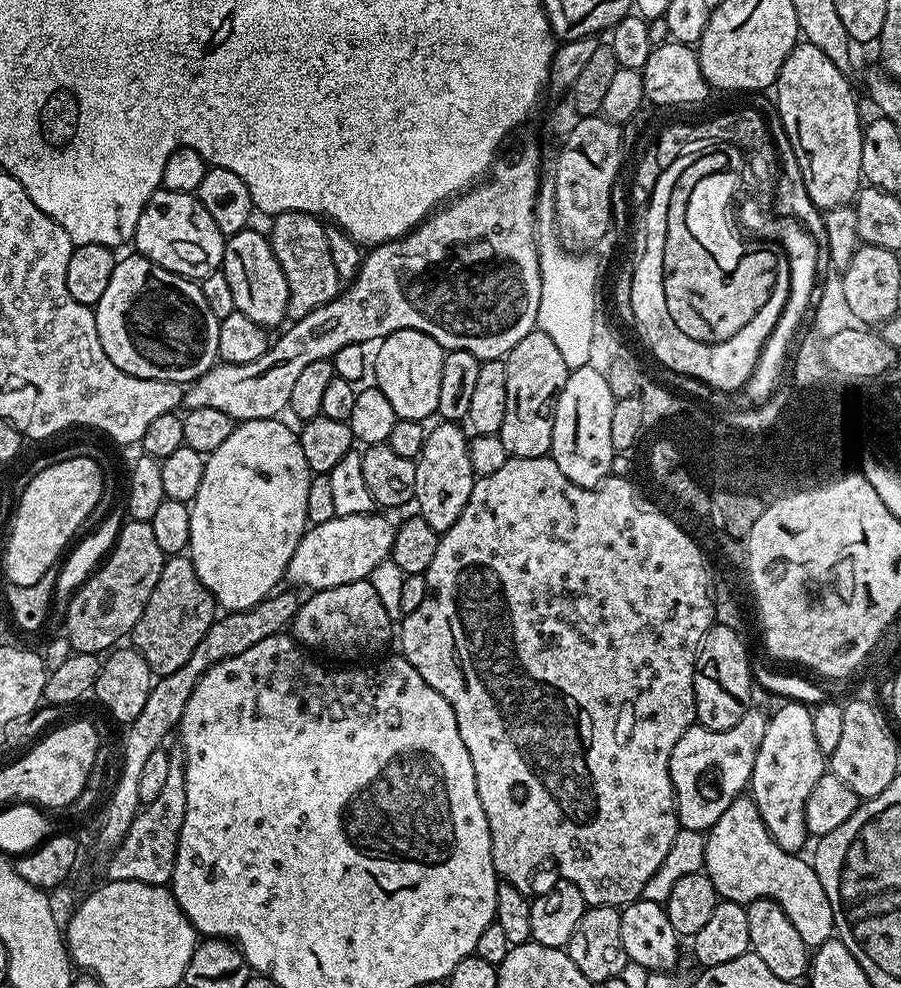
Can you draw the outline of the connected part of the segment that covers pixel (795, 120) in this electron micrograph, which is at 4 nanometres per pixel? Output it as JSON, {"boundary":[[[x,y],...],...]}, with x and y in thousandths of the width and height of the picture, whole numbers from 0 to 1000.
{"boundary":[[[888,43],[885,44],[883,48],[879,50],[879,54],[872,59],[872,63],[866,72],[866,77],[861,80],[859,86],[860,106],[866,113],[868,128],[871,130],[872,136],[877,140],[877,148],[881,152],[881,160],[886,160],[886,172],[890,172],[890,184],[895,184],[895,196],[899,196],[899,204],[903,204],[903,209],[908,209],[912,213],[945,207],[950,201],[950,195],[953,194],[957,189],[954,173],[957,172],[957,136],[959,132],[957,129],[957,120],[954,121],[954,113],[950,110],[950,97],[946,94],[946,89],[941,86],[940,80],[942,80],[942,78],[939,74],[926,67],[925,63],[921,63],[921,61],[917,59],[917,55],[915,55],[911,50],[896,43]]]}

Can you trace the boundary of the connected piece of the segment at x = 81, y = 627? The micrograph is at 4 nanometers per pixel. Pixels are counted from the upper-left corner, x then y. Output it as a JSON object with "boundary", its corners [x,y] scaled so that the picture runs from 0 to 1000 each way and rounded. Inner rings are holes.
{"boundary":[[[145,524],[137,527],[123,558],[75,608],[75,620],[69,632],[75,635],[73,643],[81,660],[115,662],[145,641],[166,601],[171,601],[171,593],[175,593],[175,581],[180,581],[183,566],[182,558],[171,549],[165,527]]]}

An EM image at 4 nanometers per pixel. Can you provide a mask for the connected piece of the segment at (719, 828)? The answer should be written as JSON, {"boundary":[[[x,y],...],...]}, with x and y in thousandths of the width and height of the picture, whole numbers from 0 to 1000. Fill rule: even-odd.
{"boundary":[[[824,804],[810,812],[810,820],[806,820],[806,824],[786,839],[780,882],[785,883],[788,893],[792,893],[792,901],[800,911],[827,917],[838,911],[857,911],[868,917],[892,956],[905,962],[912,957],[912,953],[925,950],[928,934],[926,921],[921,921],[921,909],[917,909],[917,901],[912,901],[908,885],[890,867],[868,860],[868,856],[859,852],[834,805]]]}

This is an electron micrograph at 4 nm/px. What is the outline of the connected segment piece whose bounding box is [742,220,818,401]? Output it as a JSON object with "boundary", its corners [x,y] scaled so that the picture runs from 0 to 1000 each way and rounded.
{"boundary":[[[881,224],[880,227],[863,227],[861,235],[866,235],[866,239],[870,239],[870,247],[875,247],[875,276],[877,277],[877,289],[875,290],[875,301],[872,302],[872,310],[868,314],[868,318],[863,322],[863,326],[859,330],[859,334],[855,338],[852,345],[848,347],[848,352],[844,355],[845,376],[842,379],[836,379],[826,390],[824,397],[831,406],[842,406],[845,403],[852,403],[861,395],[863,383],[857,376],[865,370],[870,364],[870,359],[875,356],[875,347],[883,340],[883,335],[888,332],[888,327],[899,316],[899,298],[908,290],[908,249],[903,249],[903,241],[899,241],[899,237],[895,237],[895,233],[889,227]]]}

